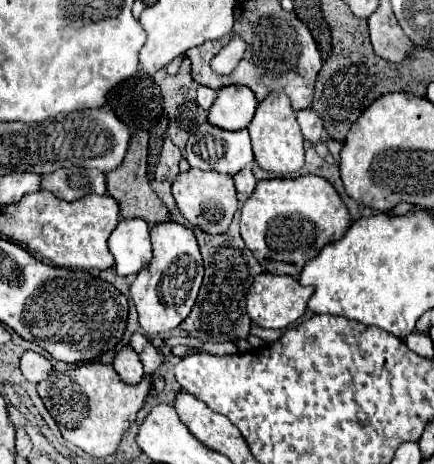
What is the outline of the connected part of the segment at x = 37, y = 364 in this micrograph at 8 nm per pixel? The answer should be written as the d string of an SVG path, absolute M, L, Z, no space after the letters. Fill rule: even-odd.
M26 351L20 359L20 371L26 377L26 381L32 381L32 383L44 381L48 377L50 369L52 369L50 361L34 351Z

